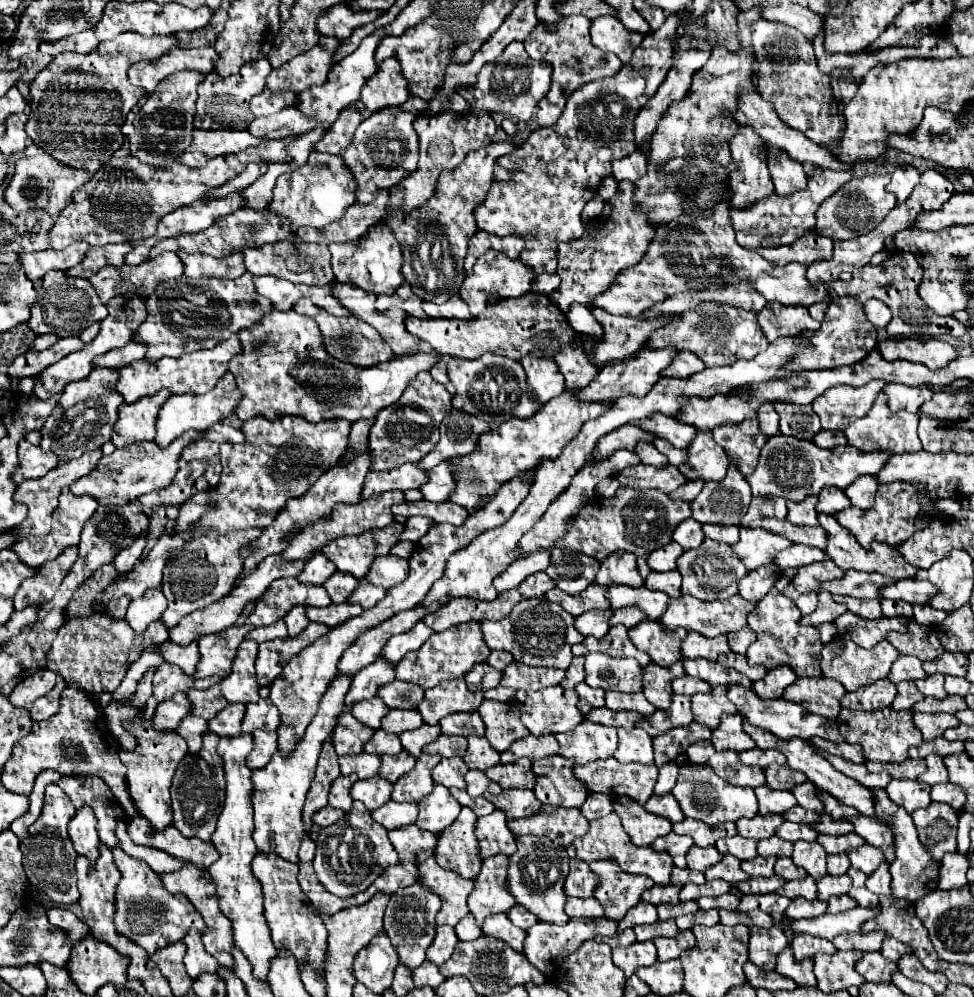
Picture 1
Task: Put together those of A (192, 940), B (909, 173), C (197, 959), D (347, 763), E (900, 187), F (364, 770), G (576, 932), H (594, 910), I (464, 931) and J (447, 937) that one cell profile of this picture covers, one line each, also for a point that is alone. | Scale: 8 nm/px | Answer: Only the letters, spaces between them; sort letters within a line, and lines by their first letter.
A C
B E
D F
G
H
I
J

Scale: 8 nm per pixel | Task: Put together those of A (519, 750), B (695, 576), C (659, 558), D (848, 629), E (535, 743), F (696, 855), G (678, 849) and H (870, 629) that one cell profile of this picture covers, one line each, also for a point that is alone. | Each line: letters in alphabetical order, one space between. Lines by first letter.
A E
B
C
D H
F
G

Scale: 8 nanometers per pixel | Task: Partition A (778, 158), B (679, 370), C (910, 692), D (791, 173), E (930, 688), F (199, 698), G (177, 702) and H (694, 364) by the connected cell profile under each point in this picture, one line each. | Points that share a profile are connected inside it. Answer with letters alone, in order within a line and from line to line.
A D
B H
C
E
F
G

